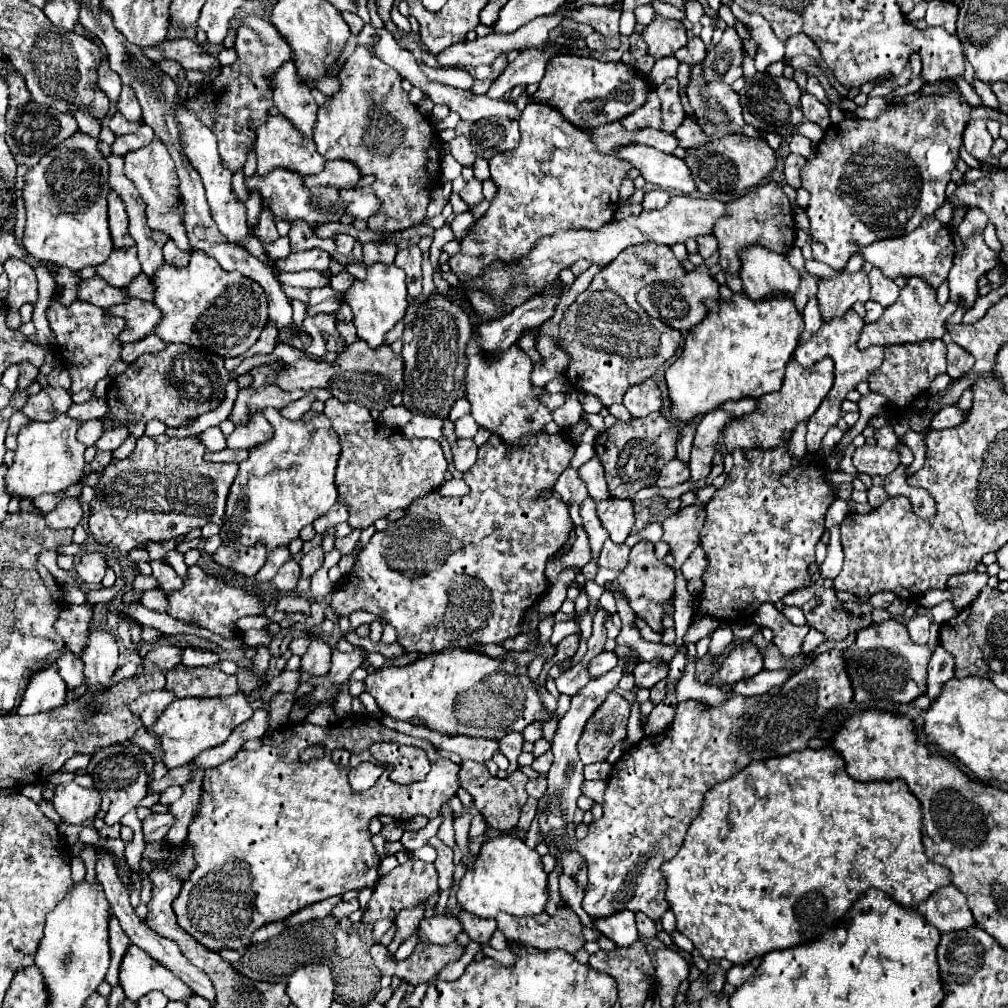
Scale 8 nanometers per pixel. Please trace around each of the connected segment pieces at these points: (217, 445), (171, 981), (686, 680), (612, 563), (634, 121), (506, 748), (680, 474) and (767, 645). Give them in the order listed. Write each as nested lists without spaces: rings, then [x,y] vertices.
[[[211,426],[211,428],[203,430],[203,432],[199,434],[199,438],[201,438],[201,442],[207,446],[207,450],[221,450],[221,448],[225,448],[225,446],[223,446],[225,436],[221,434],[221,428],[219,426]]]
[[[131,944],[127,954],[123,956],[119,980],[125,990],[125,996],[133,1002],[137,1002],[151,990],[161,990],[171,1000],[183,1000],[193,992],[175,974],[171,974],[135,944]]]
[[[686,645],[683,647],[683,653],[686,657],[686,674],[681,678],[681,682],[677,684],[677,700],[699,700],[711,706],[719,706],[721,702],[727,702],[727,694],[719,692],[719,688],[701,684],[695,680],[695,659],[687,654]]]
[[[607,540],[605,546],[603,546],[603,552],[599,556],[599,564],[603,568],[621,572],[627,564],[627,556],[629,556],[629,546],[627,544],[615,544],[615,542]]]
[[[651,92],[651,100],[647,100],[647,104],[639,110],[635,110],[631,116],[625,116],[623,120],[619,120],[623,130],[627,132],[637,132],[645,126],[651,128],[661,128],[663,126],[663,118],[661,118],[661,102],[659,96],[655,96],[655,92]]]
[[[511,732],[511,734],[507,734],[507,736],[499,742],[499,750],[501,750],[501,752],[507,756],[507,760],[509,760],[510,766],[506,772],[510,775],[519,768],[517,758],[519,758],[519,754],[523,752],[523,734],[521,734],[521,732]]]
[[[673,458],[661,472],[657,478],[657,486],[661,488],[671,488],[677,484],[683,484],[685,480],[689,480],[689,466],[683,464],[681,460]]]
[[[757,632],[751,638],[751,642],[763,654],[763,666],[765,666],[765,670],[799,670],[805,664],[805,654],[797,656],[795,660],[787,660],[785,656],[779,656],[779,650],[771,642],[767,642],[761,632]]]

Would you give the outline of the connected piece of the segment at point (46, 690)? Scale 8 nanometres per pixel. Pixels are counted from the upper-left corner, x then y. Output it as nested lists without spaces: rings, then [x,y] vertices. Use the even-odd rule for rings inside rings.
[[[47,666],[45,670],[37,672],[17,708],[21,716],[33,716],[41,712],[49,712],[67,704],[67,686],[63,678],[57,674],[57,666]]]

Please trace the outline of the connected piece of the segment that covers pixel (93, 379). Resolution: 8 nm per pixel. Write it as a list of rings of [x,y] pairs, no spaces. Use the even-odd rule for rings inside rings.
[[[55,290],[55,294],[51,296],[47,320],[55,338],[55,354],[69,372],[73,382],[71,392],[79,392],[83,388],[95,390],[95,384],[107,376],[109,368],[117,360],[121,360],[123,344],[119,342],[119,334],[125,328],[125,320],[119,316],[111,316],[107,314],[107,310],[85,300],[75,300],[69,306],[65,306],[61,304],[59,290]]]

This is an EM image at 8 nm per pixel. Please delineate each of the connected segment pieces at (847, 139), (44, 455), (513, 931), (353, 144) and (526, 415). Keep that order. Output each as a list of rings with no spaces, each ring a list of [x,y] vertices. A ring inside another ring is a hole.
[[[955,90],[949,94],[921,96],[913,104],[891,104],[887,112],[875,120],[845,118],[833,124],[819,142],[817,156],[807,160],[801,170],[803,188],[811,194],[807,216],[813,236],[813,260],[825,262],[839,272],[861,246],[873,240],[905,236],[913,232],[925,216],[933,214],[947,198],[945,186],[959,160],[959,148],[963,146],[963,132],[969,118],[971,106],[961,92]]]
[[[67,414],[55,416],[51,422],[31,422],[23,428],[17,436],[15,462],[5,474],[5,492],[21,500],[35,500],[41,494],[61,494],[69,486],[83,482],[87,478],[87,462],[83,458],[87,446],[75,438],[77,428],[79,422],[71,420]]]
[[[559,908],[547,924],[537,924],[535,920],[515,920],[513,916],[497,916],[495,920],[505,938],[519,946],[533,946],[537,950],[559,948],[575,954],[585,944],[581,922],[569,908]]]
[[[357,46],[357,50],[343,64],[339,78],[343,82],[343,90],[333,96],[327,104],[319,108],[317,124],[315,124],[315,144],[325,160],[347,160],[359,168],[359,172],[373,174],[373,190],[381,200],[381,208],[373,214],[367,224],[373,232],[395,232],[399,228],[409,228],[421,224],[425,220],[427,206],[431,202],[431,192],[435,188],[437,176],[441,176],[441,140],[431,126],[431,120],[419,112],[415,104],[409,102],[409,94],[401,88],[401,76],[379,60],[371,48]]]
[[[477,334],[473,336],[471,344],[467,346],[467,400],[471,402],[471,416],[475,422],[489,432],[497,434],[505,444],[519,448],[523,446],[525,438],[543,434],[545,424],[549,424],[551,412],[533,396],[533,384],[531,384],[531,360],[519,352],[519,348],[509,348],[507,352],[501,352],[499,356],[493,356],[495,360],[489,362],[489,358],[479,352],[477,346]]]

